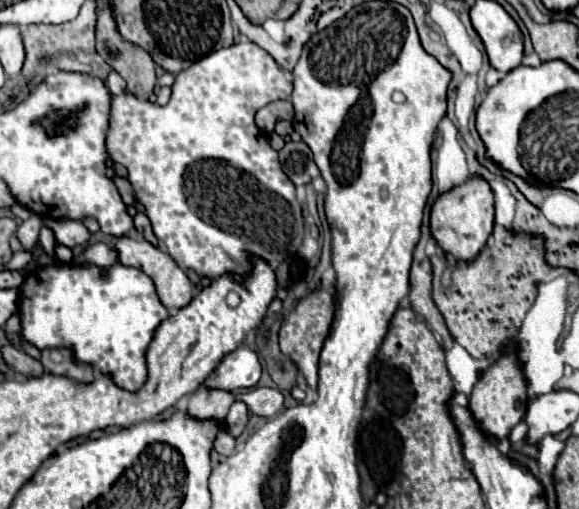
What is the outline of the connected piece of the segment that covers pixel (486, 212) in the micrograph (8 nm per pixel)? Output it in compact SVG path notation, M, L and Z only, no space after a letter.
M480 176L468 178L460 186L454 186L452 190L440 194L438 200L432 204L430 230L438 240L438 244L444 248L444 252L452 252L460 260L472 260L474 256L478 256L488 236L492 234L492 226L494 226L494 194L490 184Z

